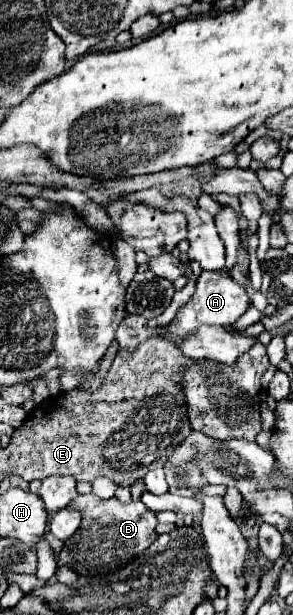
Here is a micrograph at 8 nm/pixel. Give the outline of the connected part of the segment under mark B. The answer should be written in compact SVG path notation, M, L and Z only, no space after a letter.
M85 494L77 496L71 508L83 514L83 522L79 530L65 540L59 552L59 566L67 566L81 576L103 576L127 566L159 536L155 532L155 514L143 502L121 502L117 498L103 500L95 494Z

